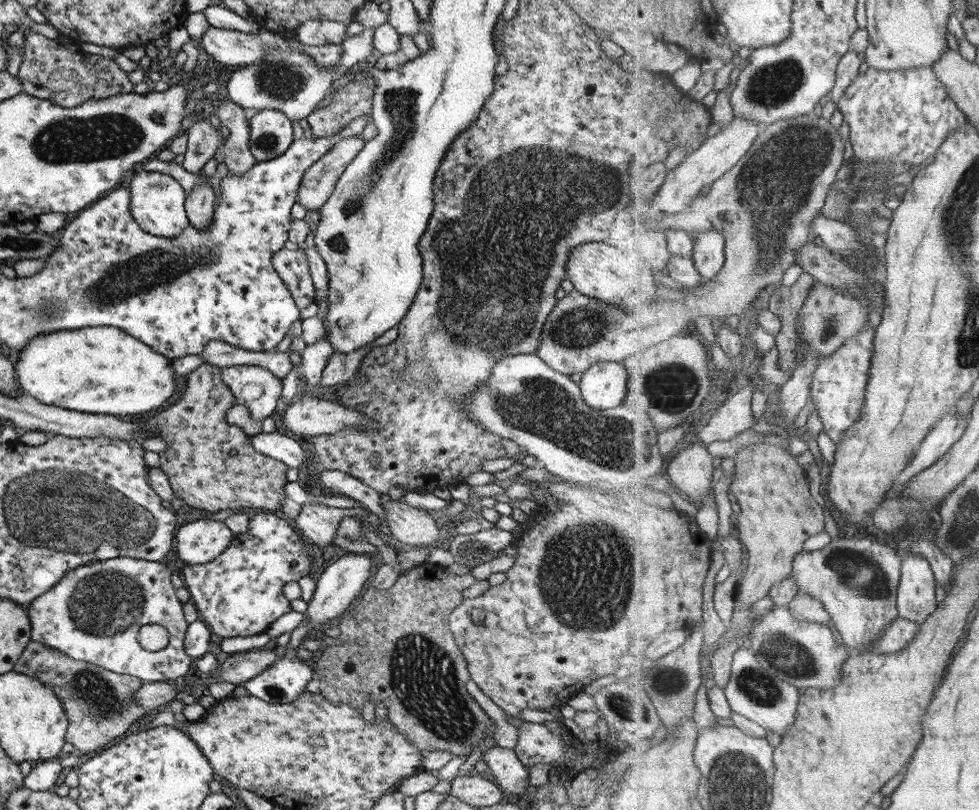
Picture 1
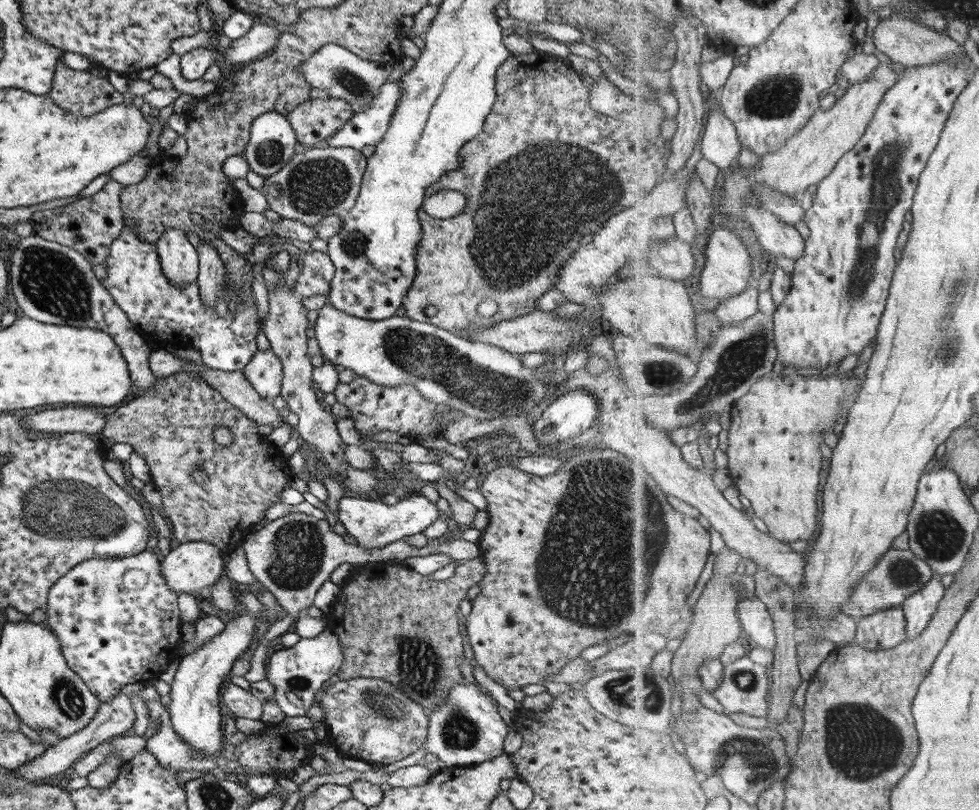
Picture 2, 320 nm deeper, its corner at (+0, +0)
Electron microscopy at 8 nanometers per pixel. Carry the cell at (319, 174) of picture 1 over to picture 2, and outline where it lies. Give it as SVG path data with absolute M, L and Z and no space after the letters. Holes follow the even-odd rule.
M351 147L306 148L303 153L294 154L275 174L264 177L260 193L266 198L268 209L277 212L281 219L290 219L315 227L321 220L347 212L357 198L360 180L366 167L366 157L360 150Z

